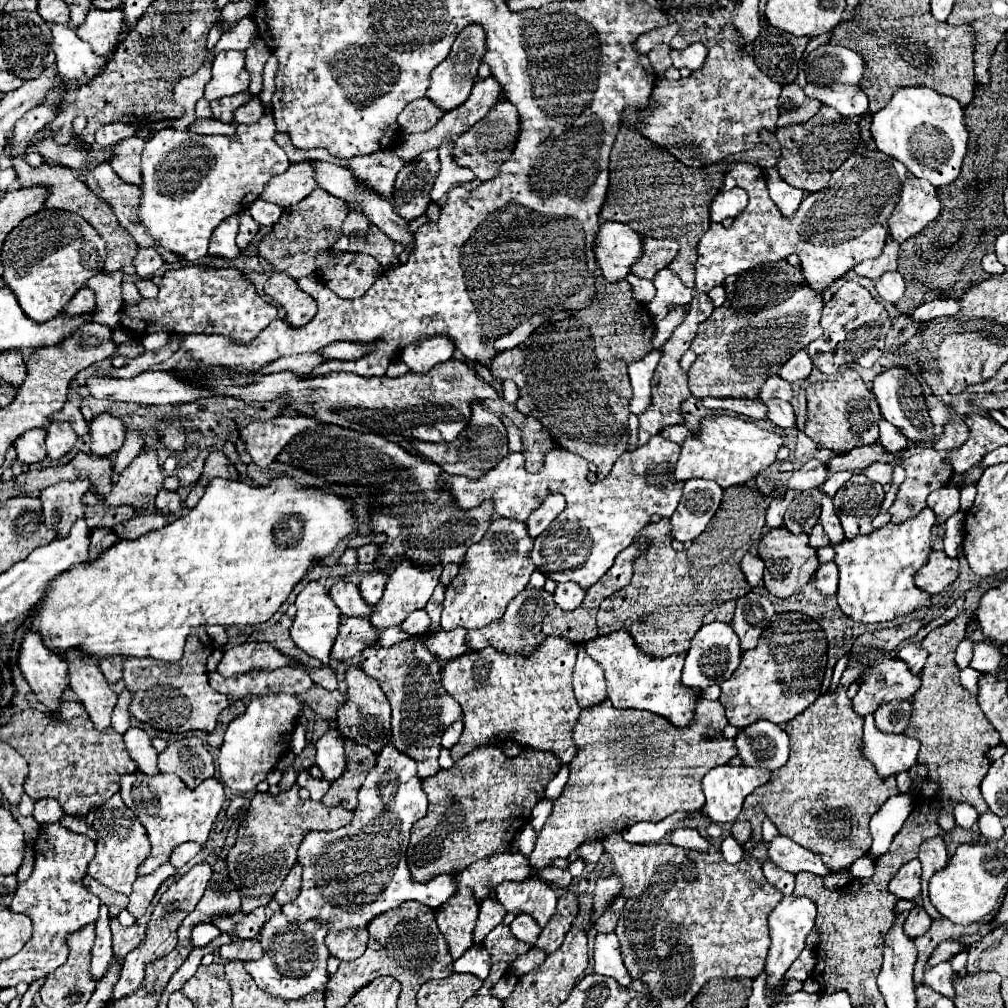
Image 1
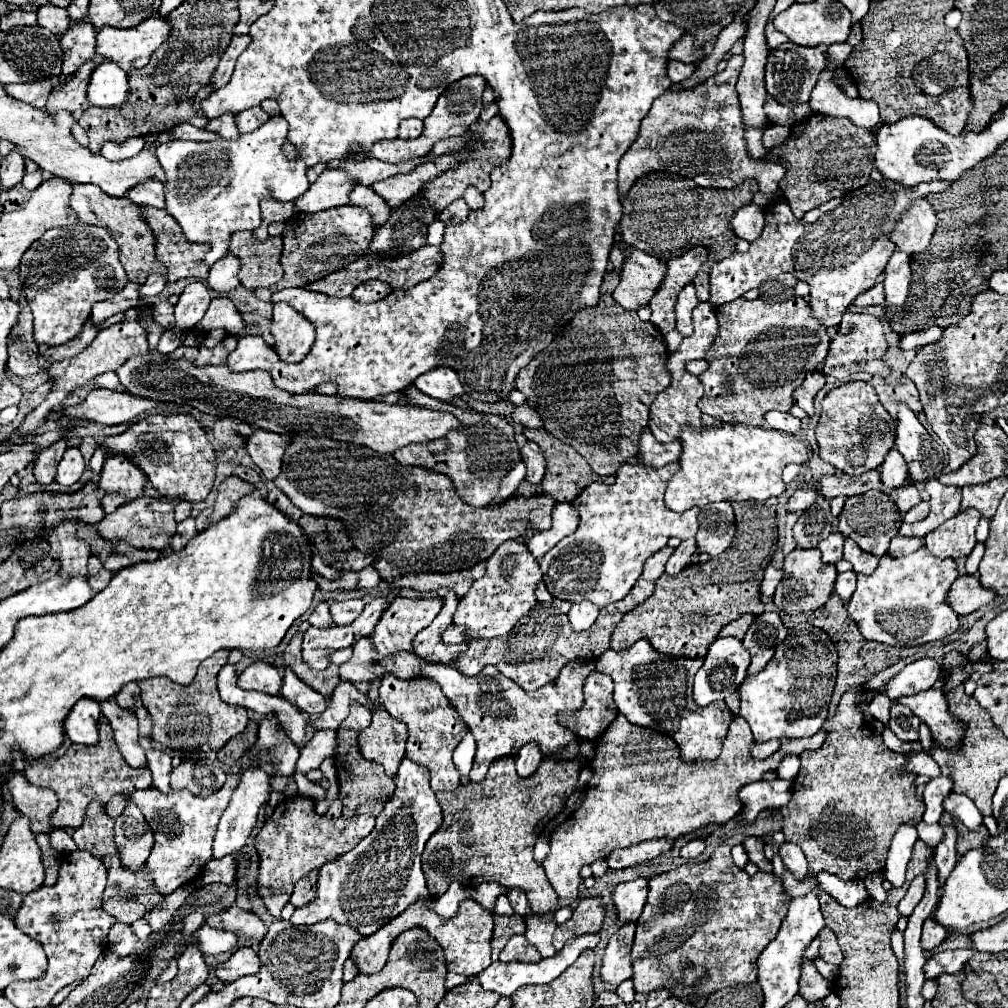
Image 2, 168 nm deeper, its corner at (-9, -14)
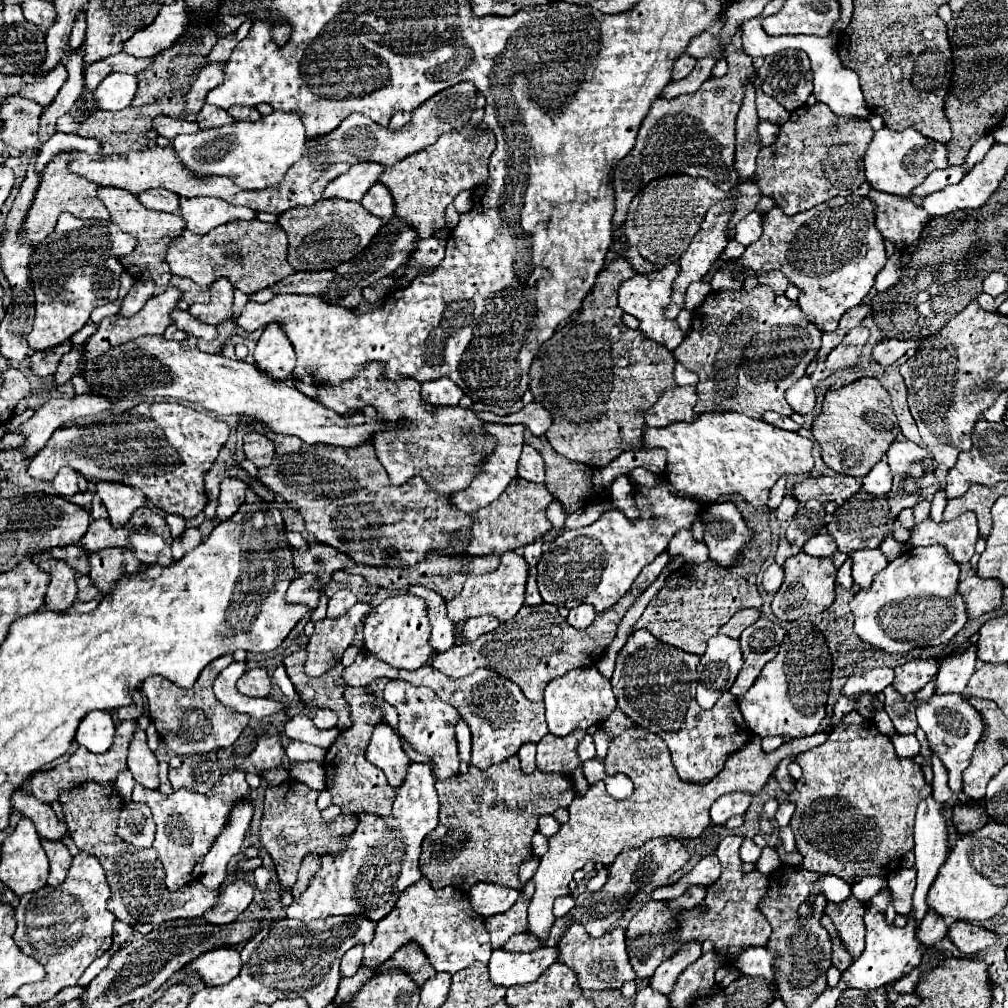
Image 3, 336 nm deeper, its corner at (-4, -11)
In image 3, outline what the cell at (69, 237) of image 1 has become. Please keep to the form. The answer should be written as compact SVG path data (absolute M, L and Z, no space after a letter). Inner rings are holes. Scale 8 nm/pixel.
M61 214L59 222L33 252L29 264L29 278L35 290L35 324L27 342L33 350L53 348L87 322L89 314L103 304L117 300L119 276L123 266L119 256L133 252L137 240L109 220L81 220L71 214Z

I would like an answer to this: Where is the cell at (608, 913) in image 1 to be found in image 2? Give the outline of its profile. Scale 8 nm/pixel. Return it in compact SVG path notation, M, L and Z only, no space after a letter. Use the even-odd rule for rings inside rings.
M626 923L620 927L608 941L608 947L604 951L602 967L600 967L600 979L610 985L620 985L626 979L632 979L632 959L630 959L630 949L632 949L632 939L634 939L636 925Z

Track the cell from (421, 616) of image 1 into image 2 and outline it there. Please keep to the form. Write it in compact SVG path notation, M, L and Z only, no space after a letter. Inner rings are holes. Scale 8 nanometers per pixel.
M450 625L450 627L446 629L446 635L444 635L446 643L466 643L466 641L468 641L468 637L464 635L464 633L466 633L464 629L466 629L466 627L458 627L458 625Z

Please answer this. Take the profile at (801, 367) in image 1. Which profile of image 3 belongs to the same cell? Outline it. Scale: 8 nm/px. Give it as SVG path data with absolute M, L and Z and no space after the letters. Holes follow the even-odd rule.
M803 376L801 380L797 380L797 384L793 384L787 392L785 398L789 402L789 406L793 408L793 412L797 414L809 414L815 408L815 388L811 384L809 376Z

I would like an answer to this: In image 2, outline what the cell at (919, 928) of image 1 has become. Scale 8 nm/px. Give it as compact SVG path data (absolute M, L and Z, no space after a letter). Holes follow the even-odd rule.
M932 917L926 919L922 929L922 949L932 951L936 949L944 939L948 937L948 929L944 929L940 923L936 923Z

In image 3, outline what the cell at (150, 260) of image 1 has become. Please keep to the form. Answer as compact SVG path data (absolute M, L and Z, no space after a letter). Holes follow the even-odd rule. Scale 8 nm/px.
M153 280L135 282L133 288L129 290L129 294L125 296L119 314L123 314L123 316L133 316L133 314L139 312L139 310L143 308L143 304L153 296L153 292L155 292L155 282L153 282Z

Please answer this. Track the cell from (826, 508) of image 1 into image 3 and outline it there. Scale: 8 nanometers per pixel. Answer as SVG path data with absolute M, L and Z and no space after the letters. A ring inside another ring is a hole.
M857 550L849 554L853 562L853 580L857 586L867 588L873 582L873 576L887 566L887 558L883 552L877 550Z

